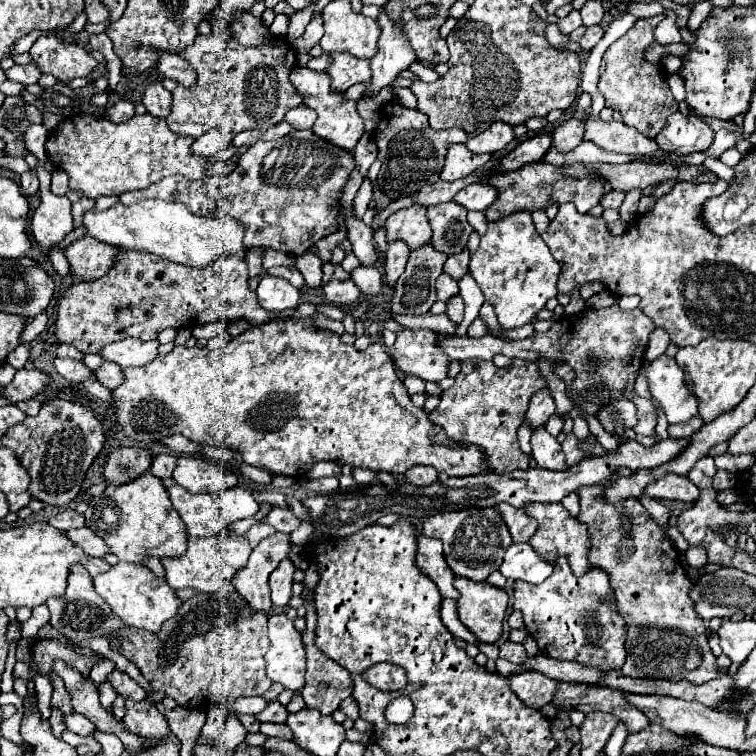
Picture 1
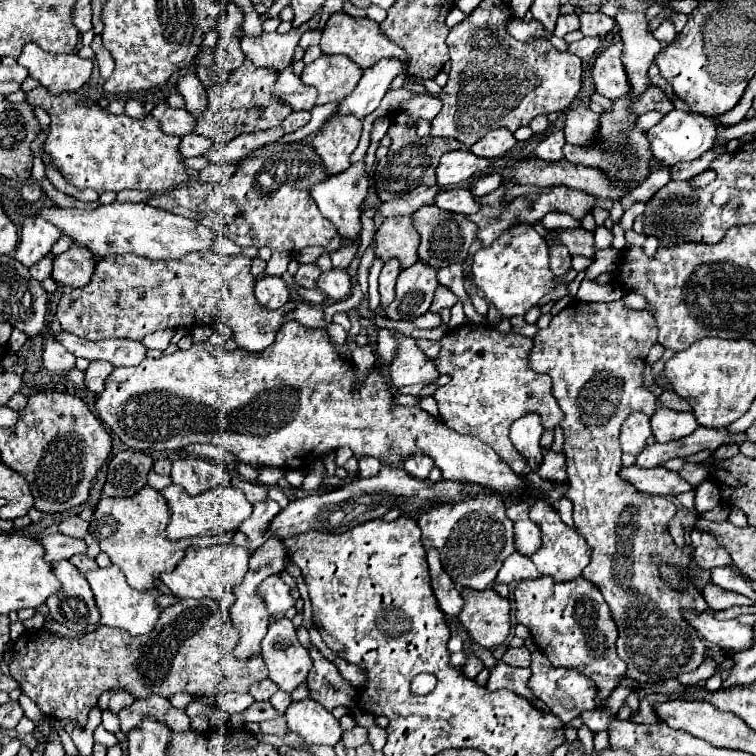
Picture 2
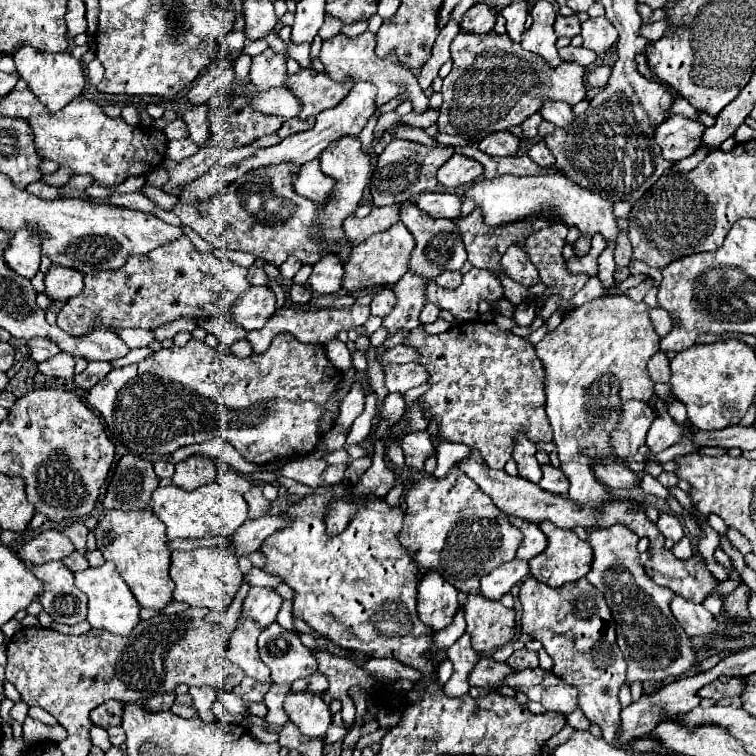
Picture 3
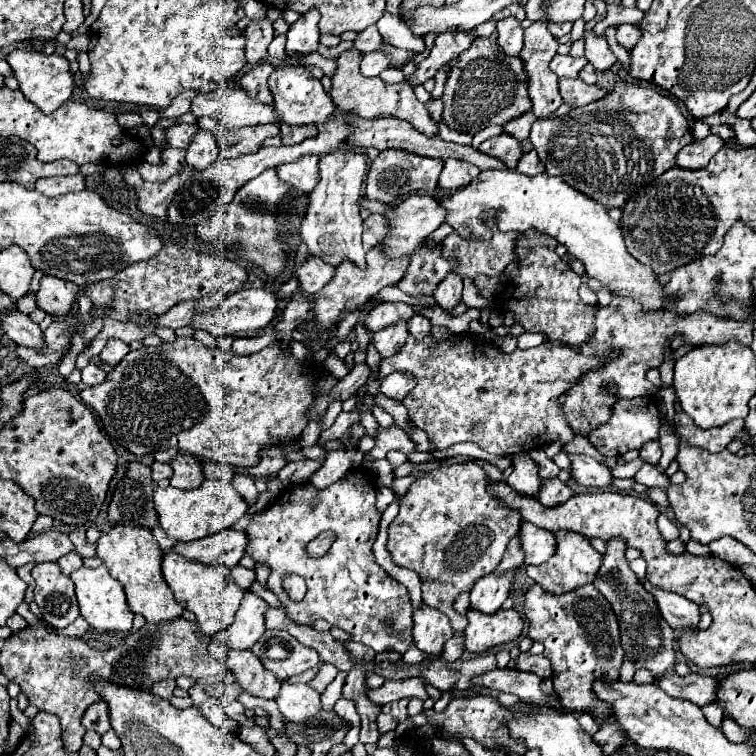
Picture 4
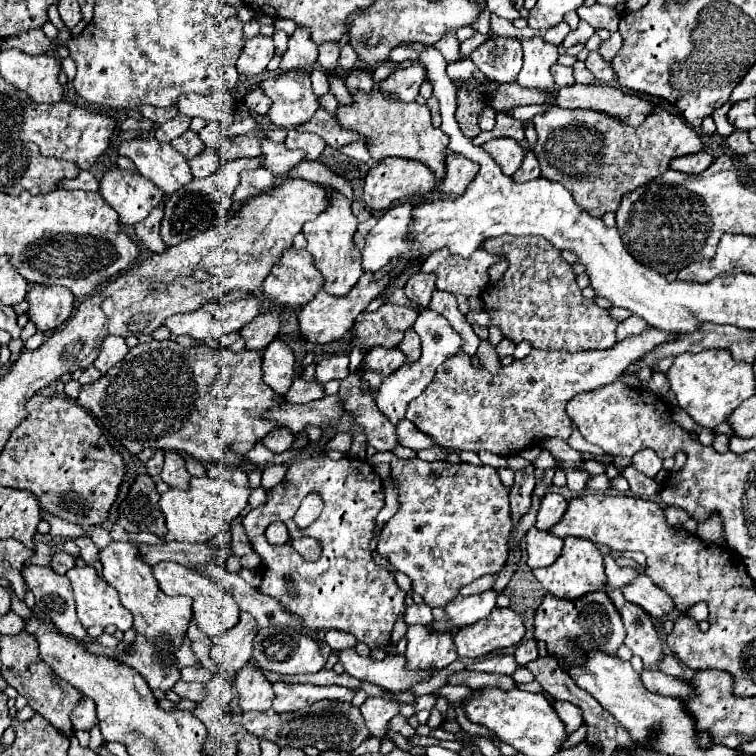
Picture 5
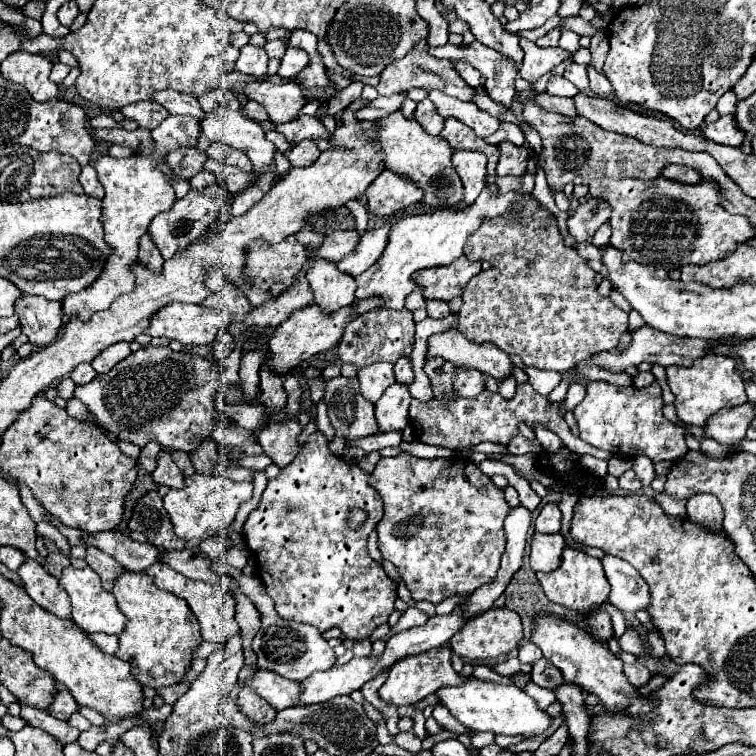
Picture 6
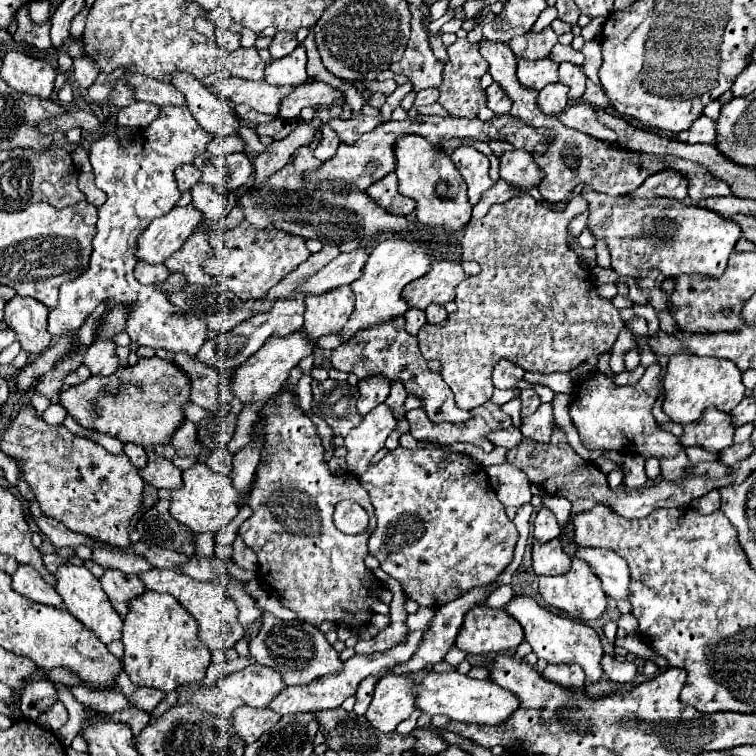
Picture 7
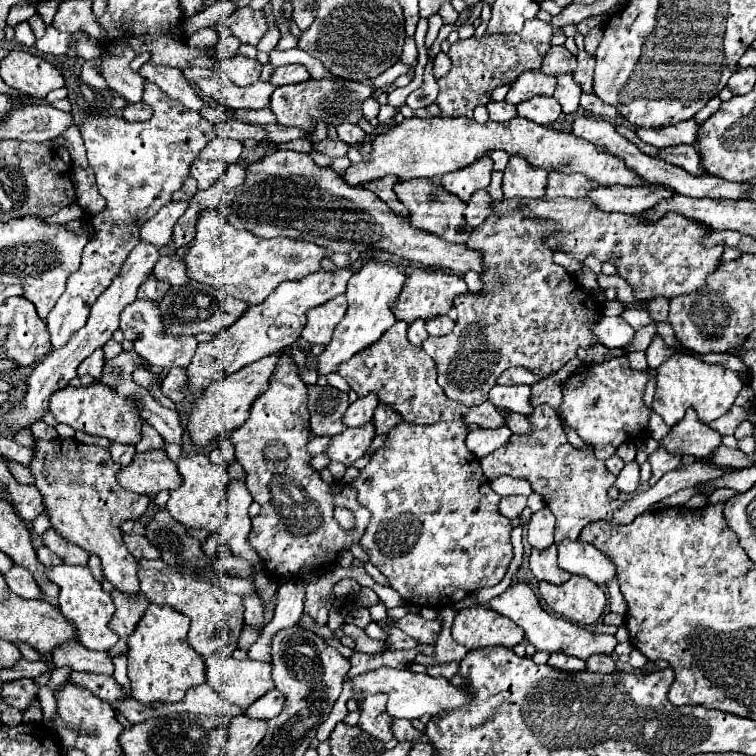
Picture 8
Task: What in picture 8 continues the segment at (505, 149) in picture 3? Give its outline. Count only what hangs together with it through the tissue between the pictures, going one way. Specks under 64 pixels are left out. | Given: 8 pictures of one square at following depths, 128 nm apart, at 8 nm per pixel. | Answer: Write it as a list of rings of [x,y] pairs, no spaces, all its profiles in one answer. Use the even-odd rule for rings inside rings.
[[[512,154],[504,170],[504,198],[542,198],[548,172],[532,168],[522,156]]]

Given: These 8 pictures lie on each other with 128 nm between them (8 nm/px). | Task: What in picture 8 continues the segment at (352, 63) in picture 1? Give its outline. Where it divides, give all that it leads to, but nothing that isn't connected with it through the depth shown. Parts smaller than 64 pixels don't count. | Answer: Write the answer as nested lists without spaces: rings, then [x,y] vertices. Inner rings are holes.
[[[214,76],[214,78],[200,78],[196,80],[196,86],[200,88],[200,94],[206,98],[216,98],[226,108],[250,108],[260,110],[270,106],[270,96],[276,90],[270,82],[254,82],[250,86],[236,86],[226,76]]]

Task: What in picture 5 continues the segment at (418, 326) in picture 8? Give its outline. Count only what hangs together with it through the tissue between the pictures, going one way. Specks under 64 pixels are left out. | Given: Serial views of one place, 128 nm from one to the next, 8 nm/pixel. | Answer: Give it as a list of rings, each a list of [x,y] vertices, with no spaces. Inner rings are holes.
[[[424,272],[414,274],[404,286],[406,296],[412,302],[418,302],[422,306],[426,306],[430,302],[430,296],[432,296],[434,290],[436,290],[436,276],[434,274],[424,274]]]

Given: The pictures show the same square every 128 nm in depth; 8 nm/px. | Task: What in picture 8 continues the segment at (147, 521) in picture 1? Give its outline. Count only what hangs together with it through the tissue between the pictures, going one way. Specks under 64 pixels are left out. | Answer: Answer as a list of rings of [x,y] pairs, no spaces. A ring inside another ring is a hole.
[[[150,604],[134,632],[128,636],[128,678],[132,696],[142,704],[178,702],[192,686],[206,682],[204,658],[190,648],[186,636],[190,630],[188,616],[170,606]]]

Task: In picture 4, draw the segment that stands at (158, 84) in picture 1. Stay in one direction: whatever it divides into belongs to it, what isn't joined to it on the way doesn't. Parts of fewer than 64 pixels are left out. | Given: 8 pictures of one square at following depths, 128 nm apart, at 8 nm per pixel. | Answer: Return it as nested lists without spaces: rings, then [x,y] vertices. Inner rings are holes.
[[[178,124],[178,126],[172,126],[166,130],[166,140],[170,146],[186,150],[190,144],[190,138],[196,134],[196,130],[198,130],[196,124]]]

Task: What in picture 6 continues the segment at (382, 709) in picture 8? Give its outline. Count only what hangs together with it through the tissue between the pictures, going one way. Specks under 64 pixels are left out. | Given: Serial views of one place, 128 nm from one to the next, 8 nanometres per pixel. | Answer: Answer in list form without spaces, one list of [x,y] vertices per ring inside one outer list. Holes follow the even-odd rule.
[[[440,646],[440,648],[428,650],[424,654],[406,656],[402,660],[398,660],[396,664],[392,664],[388,680],[382,684],[378,694],[384,702],[392,702],[396,706],[416,704],[418,700],[426,698],[428,694],[432,694],[432,692],[436,692],[444,686],[460,686],[466,680],[468,680],[468,676],[462,676],[462,674],[454,672],[454,668],[452,668],[452,650],[450,650],[450,646]]]

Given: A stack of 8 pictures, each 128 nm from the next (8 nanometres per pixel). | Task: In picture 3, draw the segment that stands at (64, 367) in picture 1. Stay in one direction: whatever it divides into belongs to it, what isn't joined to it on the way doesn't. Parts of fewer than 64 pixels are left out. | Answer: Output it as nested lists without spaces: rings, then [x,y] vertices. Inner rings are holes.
[[[30,340],[28,350],[36,362],[46,362],[56,354],[60,354],[60,348],[50,340]]]

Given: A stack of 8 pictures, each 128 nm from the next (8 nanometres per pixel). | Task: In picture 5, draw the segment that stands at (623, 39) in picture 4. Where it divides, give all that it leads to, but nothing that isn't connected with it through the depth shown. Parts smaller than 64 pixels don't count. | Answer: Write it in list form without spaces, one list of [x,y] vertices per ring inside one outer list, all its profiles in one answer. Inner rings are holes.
[[[612,32],[610,40],[602,42],[600,48],[598,48],[598,52],[604,56],[604,60],[612,60],[612,58],[618,54],[618,50],[622,48],[622,42],[624,42],[624,40],[622,40],[620,32]]]

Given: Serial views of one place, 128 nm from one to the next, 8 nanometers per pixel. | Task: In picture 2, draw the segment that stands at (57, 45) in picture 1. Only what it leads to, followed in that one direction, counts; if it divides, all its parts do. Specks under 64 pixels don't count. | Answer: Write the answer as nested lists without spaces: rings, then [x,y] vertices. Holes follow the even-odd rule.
[[[26,44],[18,64],[28,68],[30,76],[52,94],[76,92],[88,82],[94,70],[92,60],[80,58],[78,54],[48,54],[38,44]]]

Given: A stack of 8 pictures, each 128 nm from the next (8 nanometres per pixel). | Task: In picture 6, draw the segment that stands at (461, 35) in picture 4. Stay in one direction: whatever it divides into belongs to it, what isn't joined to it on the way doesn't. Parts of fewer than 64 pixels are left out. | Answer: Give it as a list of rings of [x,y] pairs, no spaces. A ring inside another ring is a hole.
[[[396,92],[392,96],[378,96],[366,108],[358,110],[356,118],[360,118],[360,120],[378,120],[378,118],[384,118],[384,116],[392,114],[394,110],[398,110],[406,98],[408,98],[408,92]]]

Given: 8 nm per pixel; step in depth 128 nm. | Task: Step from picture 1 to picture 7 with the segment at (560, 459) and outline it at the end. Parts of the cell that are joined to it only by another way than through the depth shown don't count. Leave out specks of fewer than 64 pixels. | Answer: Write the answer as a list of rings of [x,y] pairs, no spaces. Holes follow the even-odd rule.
[[[544,506],[534,520],[534,538],[538,542],[548,542],[548,540],[558,538],[558,534],[560,534],[560,528],[558,528],[556,516],[552,514],[552,510]]]

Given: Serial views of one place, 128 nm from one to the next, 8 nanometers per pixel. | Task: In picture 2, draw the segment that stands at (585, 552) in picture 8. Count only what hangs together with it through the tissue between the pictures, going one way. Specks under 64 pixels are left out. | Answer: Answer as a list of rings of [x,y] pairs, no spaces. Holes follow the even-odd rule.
[[[686,612],[686,618],[700,632],[704,640],[724,648],[728,656],[744,652],[754,646],[754,628],[740,624],[738,620],[720,622],[710,612],[700,612],[700,614]]]

